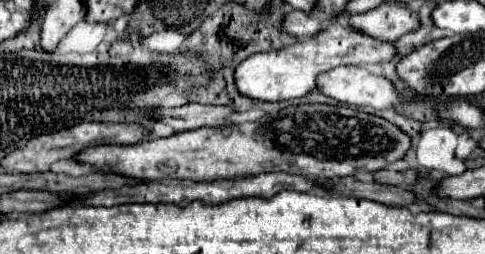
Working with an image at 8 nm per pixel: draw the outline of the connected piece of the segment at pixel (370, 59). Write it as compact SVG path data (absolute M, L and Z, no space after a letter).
M330 22L322 34L314 38L300 40L288 48L282 48L274 54L254 54L242 62L236 70L236 86L244 96L278 102L306 96L316 90L316 78L336 66L366 66L366 64L382 64L390 62L396 56L396 46L392 42L380 42L376 38L368 38L352 26L344 26L342 22Z

